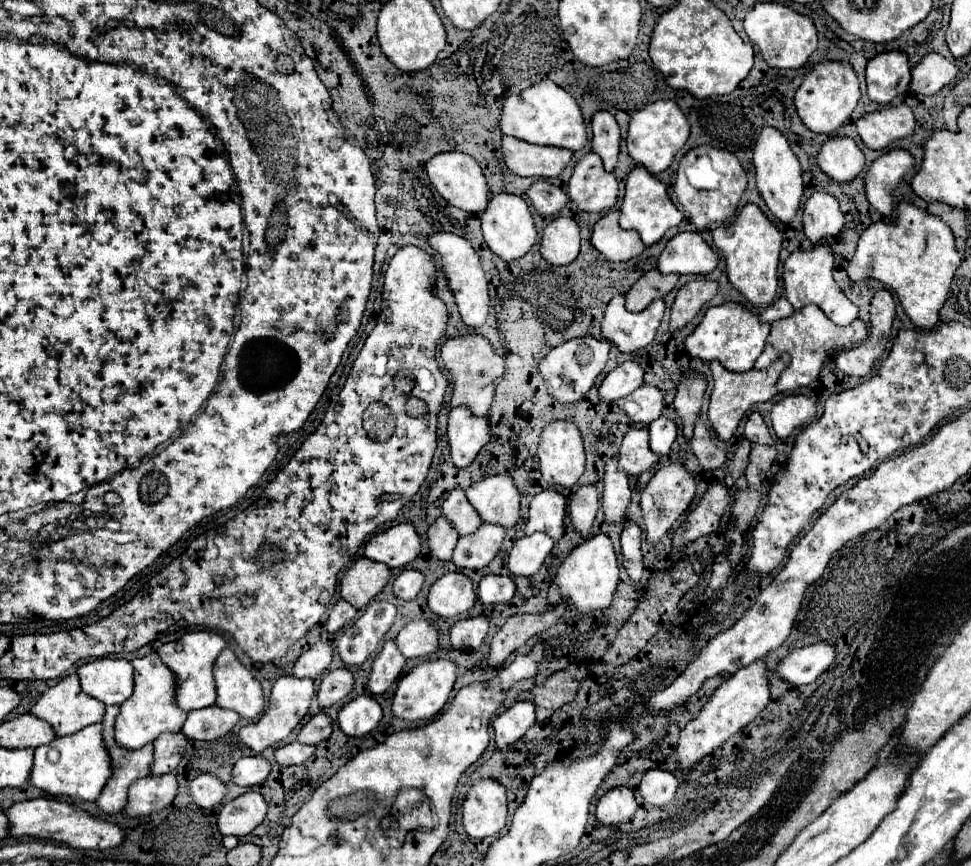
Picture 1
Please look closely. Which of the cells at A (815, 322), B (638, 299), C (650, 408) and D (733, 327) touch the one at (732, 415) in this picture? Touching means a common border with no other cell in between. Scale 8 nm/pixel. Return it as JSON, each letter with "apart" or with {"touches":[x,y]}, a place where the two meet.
{"A":{"touches":[781,372]},"B":"apart","C":"apart","D":{"touches":[728,369]}}

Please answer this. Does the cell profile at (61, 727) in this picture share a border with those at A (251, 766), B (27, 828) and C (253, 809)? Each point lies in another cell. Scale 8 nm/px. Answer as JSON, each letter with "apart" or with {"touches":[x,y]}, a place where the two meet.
{"A":"apart","B":"apart","C":"apart"}

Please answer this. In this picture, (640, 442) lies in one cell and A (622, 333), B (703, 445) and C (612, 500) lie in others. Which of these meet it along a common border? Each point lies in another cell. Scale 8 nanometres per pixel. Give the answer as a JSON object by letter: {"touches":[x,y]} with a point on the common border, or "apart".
{"A":"apart","B":"apart","C":{"touches":[620,467]}}

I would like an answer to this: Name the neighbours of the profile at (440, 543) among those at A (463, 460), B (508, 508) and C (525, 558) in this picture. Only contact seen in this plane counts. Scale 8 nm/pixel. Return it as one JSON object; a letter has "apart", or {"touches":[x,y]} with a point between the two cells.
{"A":"apart","B":"apart","C":"apart"}

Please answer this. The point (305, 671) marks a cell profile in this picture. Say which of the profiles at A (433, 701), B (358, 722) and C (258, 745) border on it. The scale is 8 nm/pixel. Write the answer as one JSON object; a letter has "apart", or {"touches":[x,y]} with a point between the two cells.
{"A":"apart","B":"apart","C":{"touches":[303,677]}}

